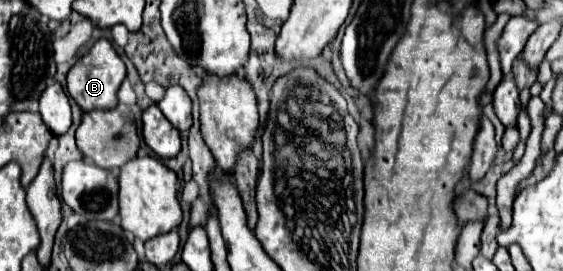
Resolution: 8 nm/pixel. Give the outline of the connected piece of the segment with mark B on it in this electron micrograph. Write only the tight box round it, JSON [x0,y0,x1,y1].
[68,38,126,112]

